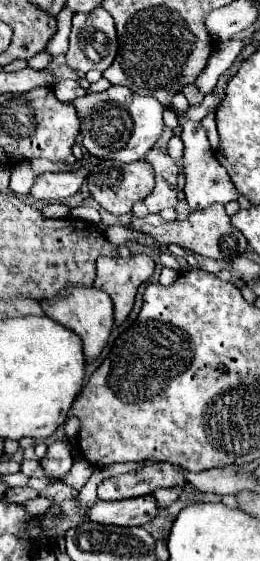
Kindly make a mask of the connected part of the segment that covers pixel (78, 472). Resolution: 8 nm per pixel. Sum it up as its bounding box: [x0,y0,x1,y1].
[66,454,94,488]

